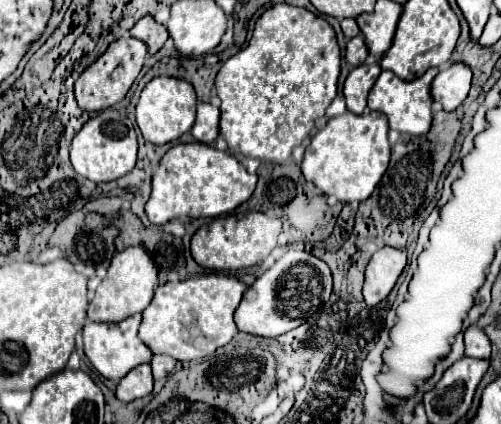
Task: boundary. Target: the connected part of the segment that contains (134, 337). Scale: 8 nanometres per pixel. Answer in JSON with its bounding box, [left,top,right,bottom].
[82,313,152,381]

